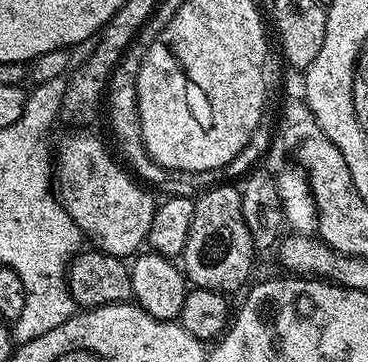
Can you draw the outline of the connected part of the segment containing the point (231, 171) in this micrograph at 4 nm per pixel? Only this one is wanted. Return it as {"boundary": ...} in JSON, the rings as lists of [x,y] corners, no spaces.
{"boundary":[[[136,36],[130,42],[129,49],[123,53],[121,63],[108,77],[108,82],[104,87],[104,107],[107,107],[106,119],[110,122],[111,133],[114,134],[115,144],[113,143],[113,146],[116,151],[116,146],[118,146],[117,154],[124,160],[125,166],[143,184],[155,183],[158,187],[174,187],[170,189],[178,193],[201,193],[211,187],[219,186],[223,181],[241,180],[255,166],[253,163],[270,147],[270,131],[266,125],[257,127],[252,133],[248,145],[244,145],[244,149],[240,149],[240,153],[236,153],[236,157],[232,157],[232,161],[228,161],[228,165],[215,171],[169,171],[166,167],[155,163],[150,154],[146,152],[146,146],[142,140],[142,130],[138,124],[138,67],[144,61],[152,41],[156,41],[156,36]]]}

